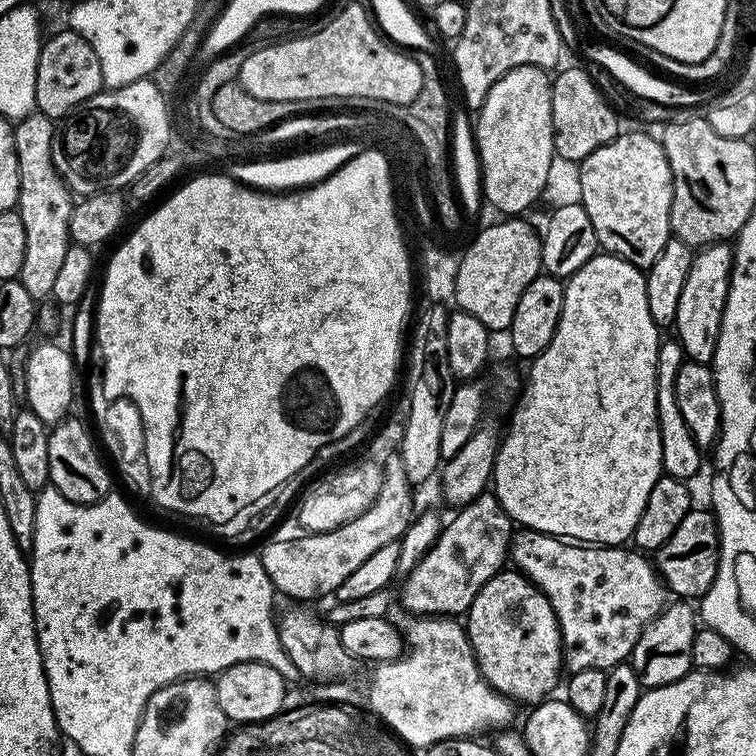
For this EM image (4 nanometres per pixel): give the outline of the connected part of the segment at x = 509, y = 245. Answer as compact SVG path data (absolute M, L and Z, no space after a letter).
M500 218L500 221L489 223L481 227L472 240L472 245L459 257L457 266L457 288L455 303L459 311L474 314L482 326L488 328L489 333L507 333L512 327L514 310L518 310L518 298L522 298L522 290L534 282L536 276L542 272L542 250L540 249L541 233L536 232L524 221L524 218Z

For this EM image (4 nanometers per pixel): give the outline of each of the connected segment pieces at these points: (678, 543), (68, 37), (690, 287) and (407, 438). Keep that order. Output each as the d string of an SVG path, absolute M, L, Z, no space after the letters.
M693 510L682 518L682 526L670 534L670 538L654 553L654 563L669 593L676 598L705 596L716 577L720 561L720 528L711 511Z
M71 30L56 32L45 39L38 54L38 78L36 79L36 106L44 116L53 122L67 117L69 113L80 107L90 97L101 91L104 79L102 66L98 66L98 54L94 54L94 46L82 38L82 34Z
M728 242L710 244L707 248L701 248L693 255L690 274L686 274L686 286L682 286L682 298L678 298L674 336L684 347L685 357L694 362L711 364L714 358L732 277L733 251L733 245Z
M429 303L427 305L428 309L420 316L420 321L416 324L416 329L411 329L410 340L412 336L412 365L408 368L408 388L406 388L406 395L410 398L410 418L406 422L406 434L402 438L398 449L398 455L402 458L402 466L406 466L406 478L408 483L413 486L419 486L419 484L424 484L428 479L435 477L437 475L438 469L442 464L442 457L440 455L440 447L442 446L442 422L444 421L444 415L446 410L450 410L450 402L452 401L452 395L455 394L458 384L457 381L452 379L452 371L450 370L450 362L448 361L448 355L446 354L446 326L448 325L448 314L449 309L445 307L443 303Z

